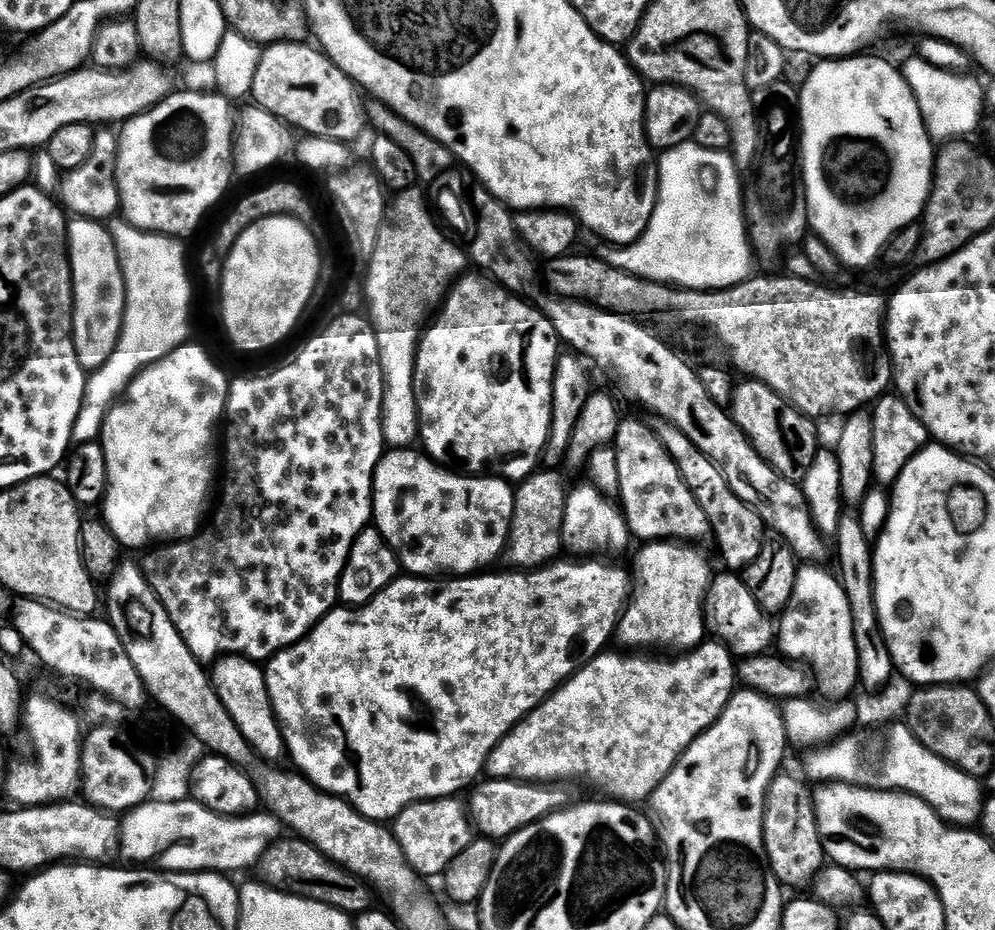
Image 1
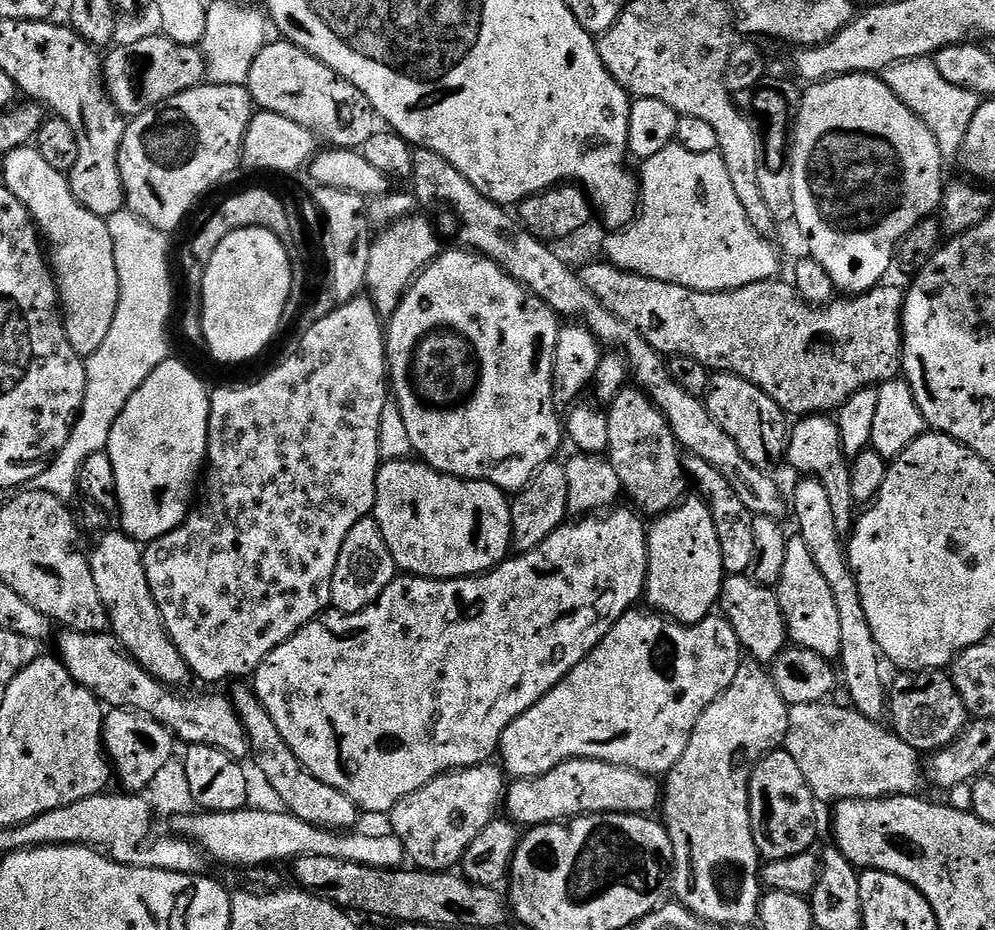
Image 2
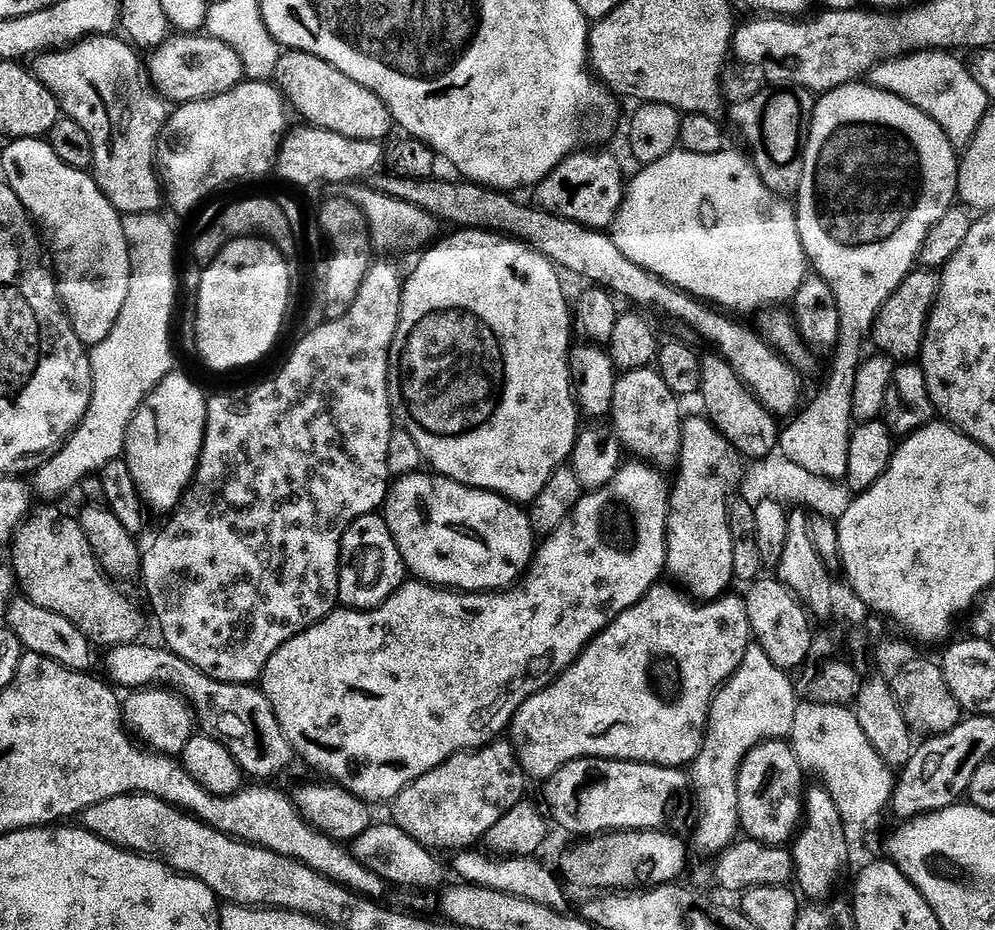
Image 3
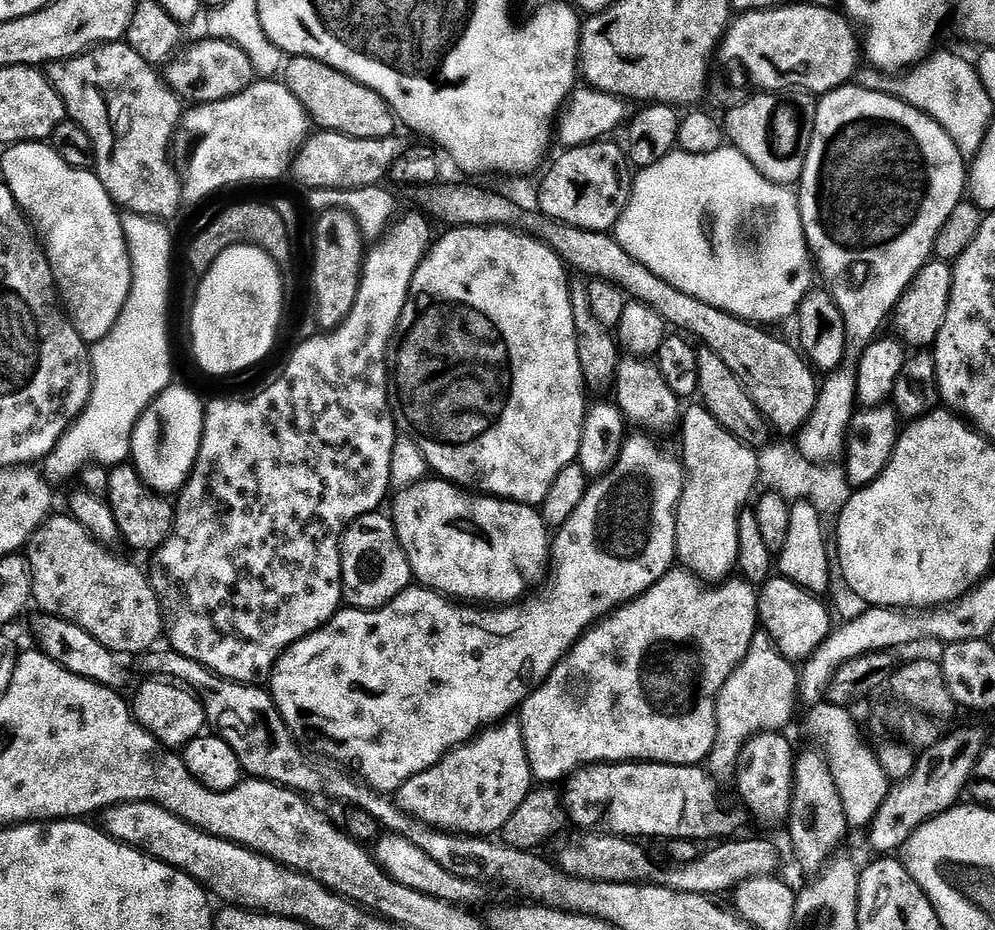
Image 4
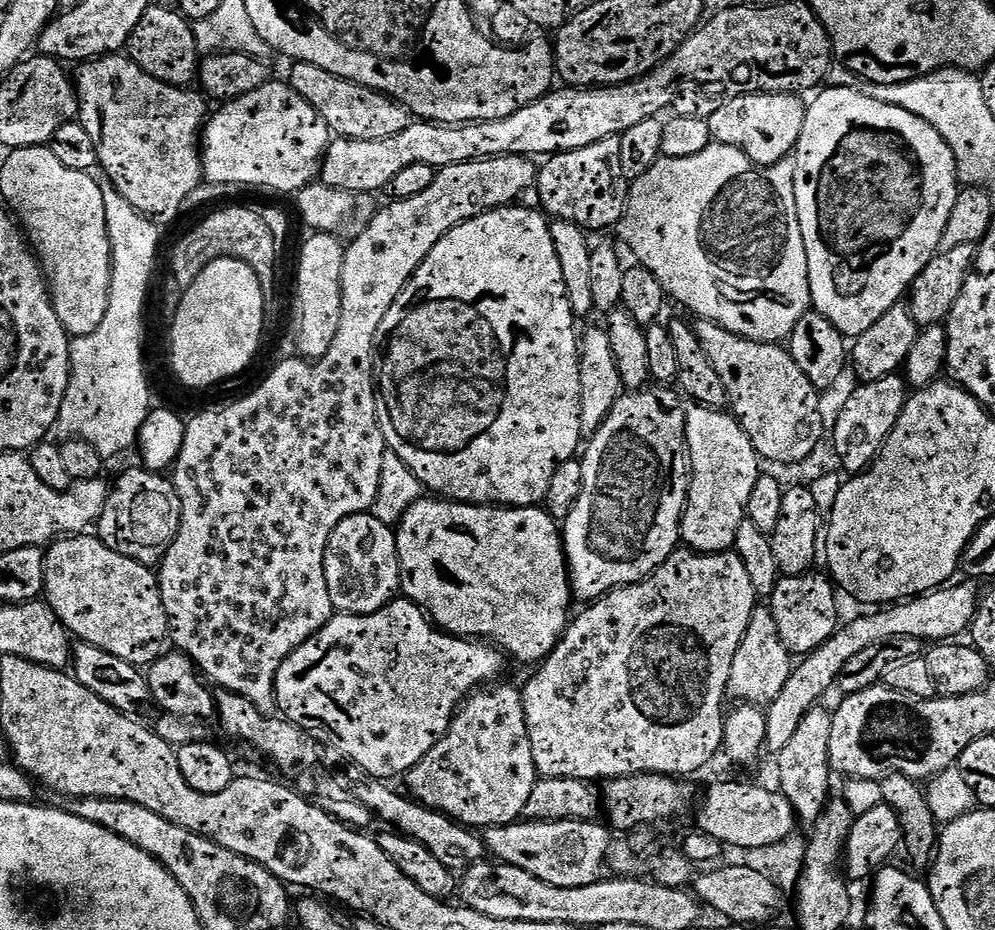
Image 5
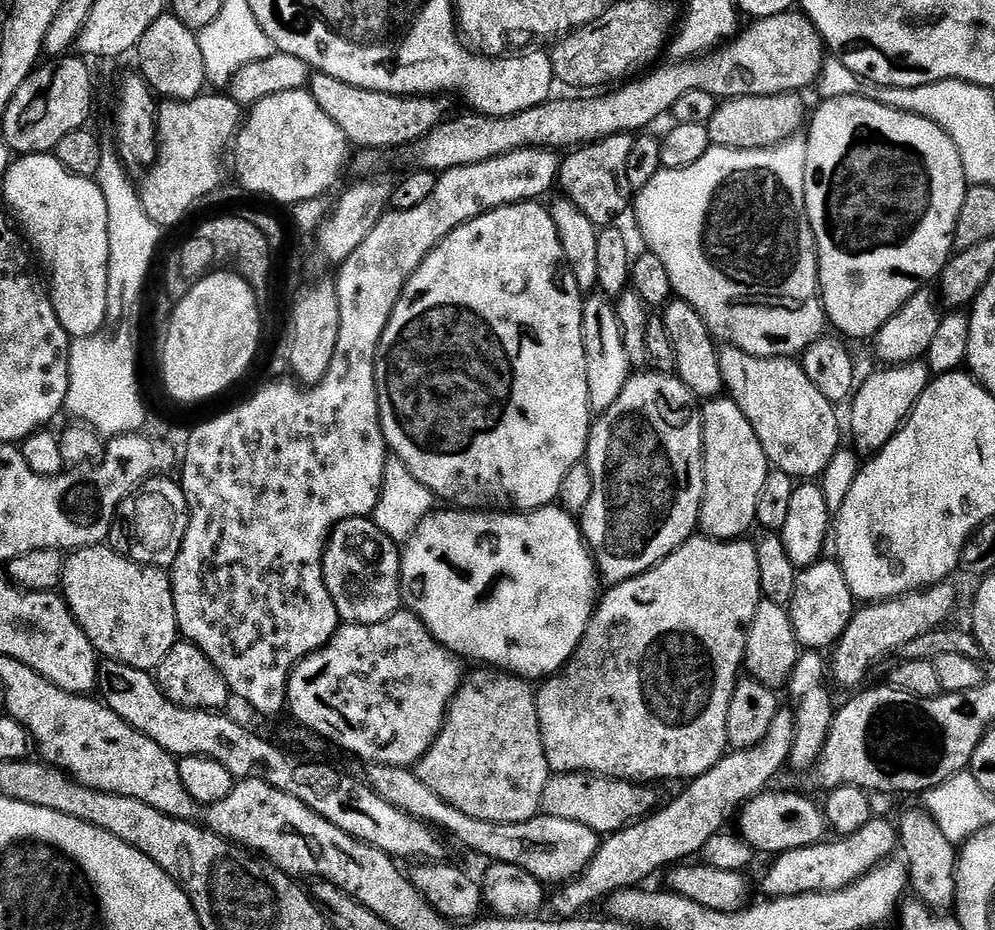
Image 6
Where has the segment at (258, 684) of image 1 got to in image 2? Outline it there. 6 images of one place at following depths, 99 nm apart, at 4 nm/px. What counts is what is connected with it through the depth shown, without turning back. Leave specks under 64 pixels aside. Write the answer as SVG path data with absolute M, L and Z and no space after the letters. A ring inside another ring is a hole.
M240 682L232 692L230 707L235 715L240 717L244 727L244 735L248 738L251 755L256 755L256 764L264 775L264 780L276 791L283 807L302 822L318 828L329 830L352 830L356 824L358 805L345 792L340 792L334 786L323 784L319 778L304 767L304 763L290 750L290 746L282 738L271 712L260 701L247 683Z

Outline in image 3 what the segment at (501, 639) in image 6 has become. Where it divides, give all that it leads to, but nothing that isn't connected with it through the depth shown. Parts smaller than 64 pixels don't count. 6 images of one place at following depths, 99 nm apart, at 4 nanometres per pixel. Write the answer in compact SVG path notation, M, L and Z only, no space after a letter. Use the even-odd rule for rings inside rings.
M424 475L399 477L389 487L382 505L382 515L402 554L405 569L411 575L413 572L417 581L464 594L515 585L534 555L534 533L527 511L495 492Z

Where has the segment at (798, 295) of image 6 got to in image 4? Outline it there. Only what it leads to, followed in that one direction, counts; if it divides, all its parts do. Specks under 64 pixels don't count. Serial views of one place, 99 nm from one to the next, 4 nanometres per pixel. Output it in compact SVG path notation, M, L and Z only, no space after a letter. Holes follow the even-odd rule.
M731 146L714 150L714 154L686 154L674 150L666 158L662 158L662 162L654 162L654 166L639 169L632 182L632 197L628 200L628 205L620 216L620 221L616 223L614 235L622 246L622 250L626 250L626 254L630 254L635 260L642 262L642 266L646 266L651 272L658 274L658 278L668 280L670 286L674 286L710 306L721 308L723 312L729 312L740 320L747 320L749 324L772 326L768 324L788 320L791 316L793 319L799 313L802 298L806 298L806 294L813 287L814 260L810 255L808 239L804 237L799 195L787 184L770 182L741 152Z

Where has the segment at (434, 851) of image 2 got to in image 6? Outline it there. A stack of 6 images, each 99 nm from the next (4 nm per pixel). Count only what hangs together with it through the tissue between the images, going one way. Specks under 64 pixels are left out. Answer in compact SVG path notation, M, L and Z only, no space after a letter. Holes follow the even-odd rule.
M491 666L477 669L459 681L440 730L428 745L428 751L416 761L414 771L430 790L434 790L434 794L462 810L462 814L470 814L470 818L507 824L526 822L540 812L542 790L550 775L542 746L536 694L529 681L513 676L511 672Z

